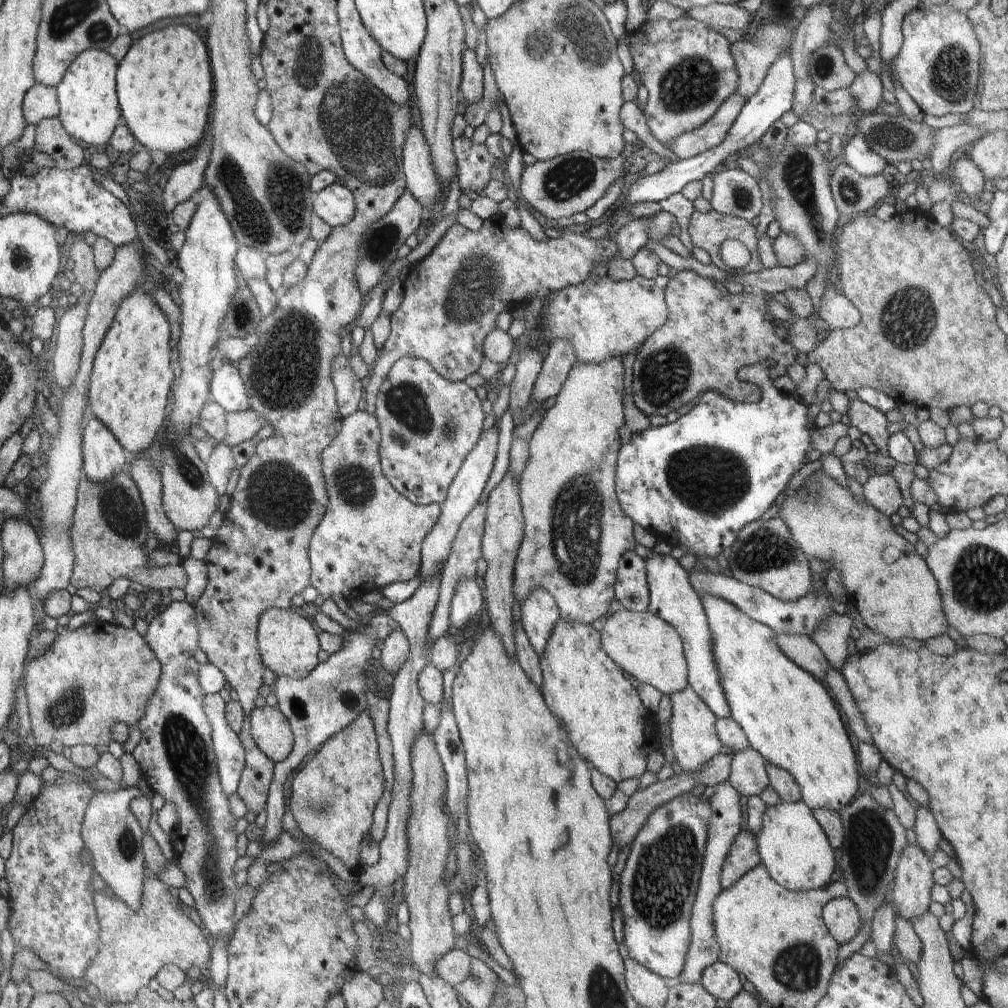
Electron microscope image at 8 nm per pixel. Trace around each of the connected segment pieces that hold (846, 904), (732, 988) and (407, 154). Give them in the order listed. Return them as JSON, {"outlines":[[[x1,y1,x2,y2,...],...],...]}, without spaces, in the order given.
{"outlines":[[[847,896,829,900,824,905,822,920,839,946,850,942,858,934,861,925,857,906]],[[719,960,702,971,700,984,715,999,722,998,726,1002,743,989,738,973]],[[414,124,407,130,403,146,403,173,407,189,423,206,430,206,442,196,442,183,434,172,431,152,422,131]]]}

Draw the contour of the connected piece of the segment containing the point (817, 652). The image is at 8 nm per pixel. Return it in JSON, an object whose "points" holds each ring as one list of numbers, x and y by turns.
{"points":[[775,633,775,641,779,649,800,668,824,682,831,664,826,660,820,647,804,635,788,635]]}

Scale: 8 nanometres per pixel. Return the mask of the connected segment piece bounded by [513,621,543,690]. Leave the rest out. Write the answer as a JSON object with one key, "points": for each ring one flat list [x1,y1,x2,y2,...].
{"points":[[520,621,513,624,513,635,515,644,515,659,520,668,532,679,532,682,541,690,543,685,542,673,539,665,539,656,530,644,524,627]]}

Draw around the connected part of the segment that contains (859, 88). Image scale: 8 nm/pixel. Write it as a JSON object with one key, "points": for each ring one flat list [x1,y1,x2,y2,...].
{"points":[[868,68,859,74,849,88,849,94,855,99,857,106,854,113,863,115,879,111,880,102,883,100,882,91,882,81]]}

